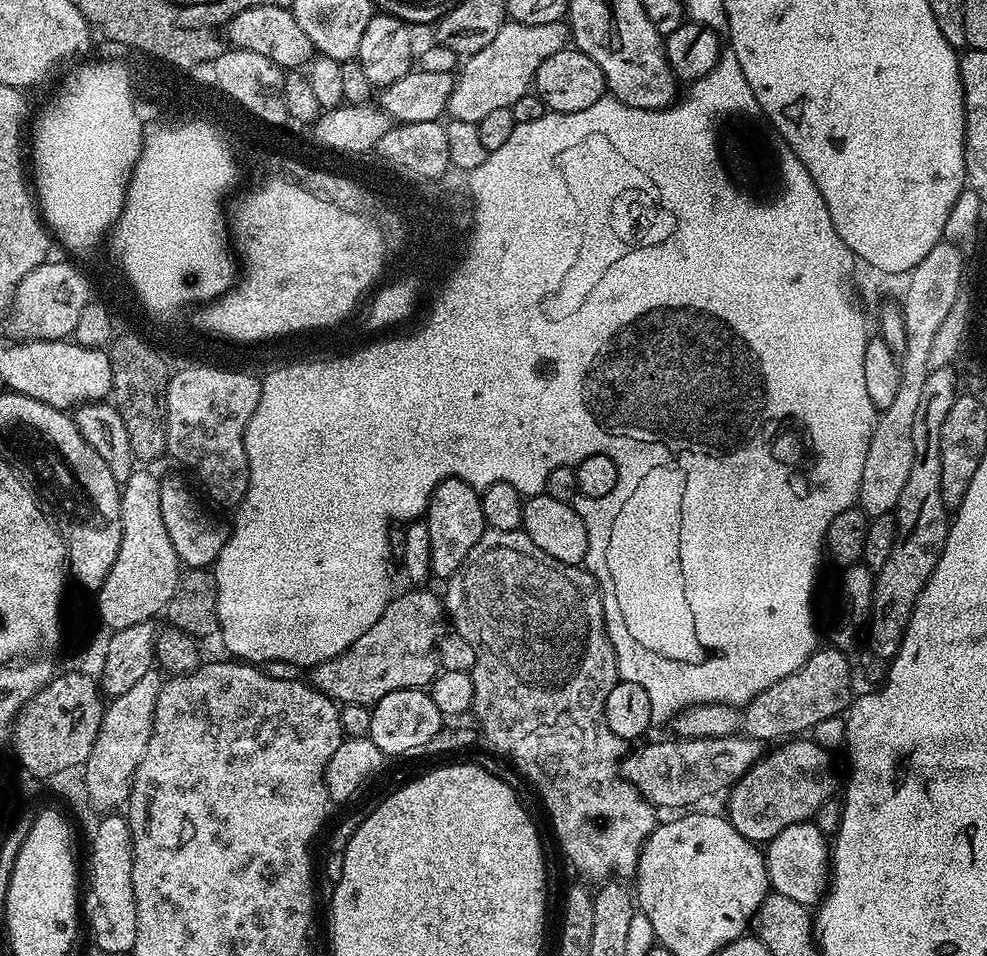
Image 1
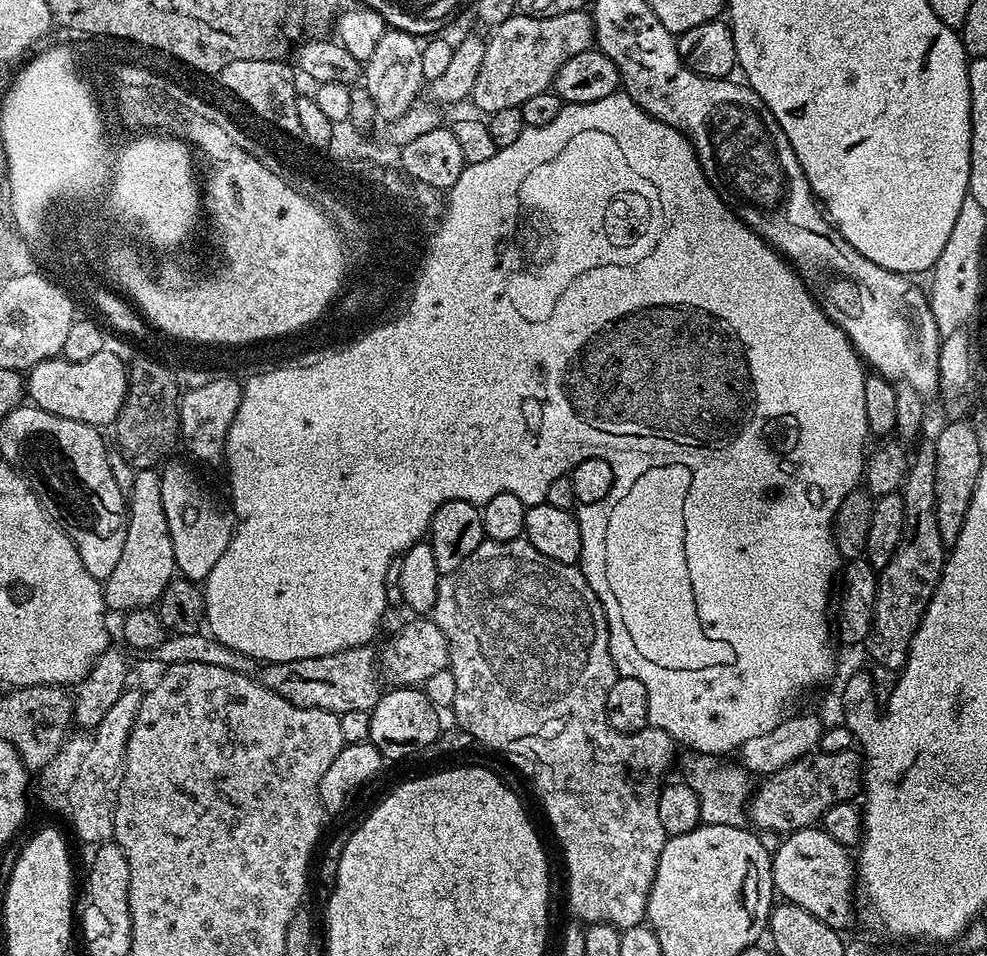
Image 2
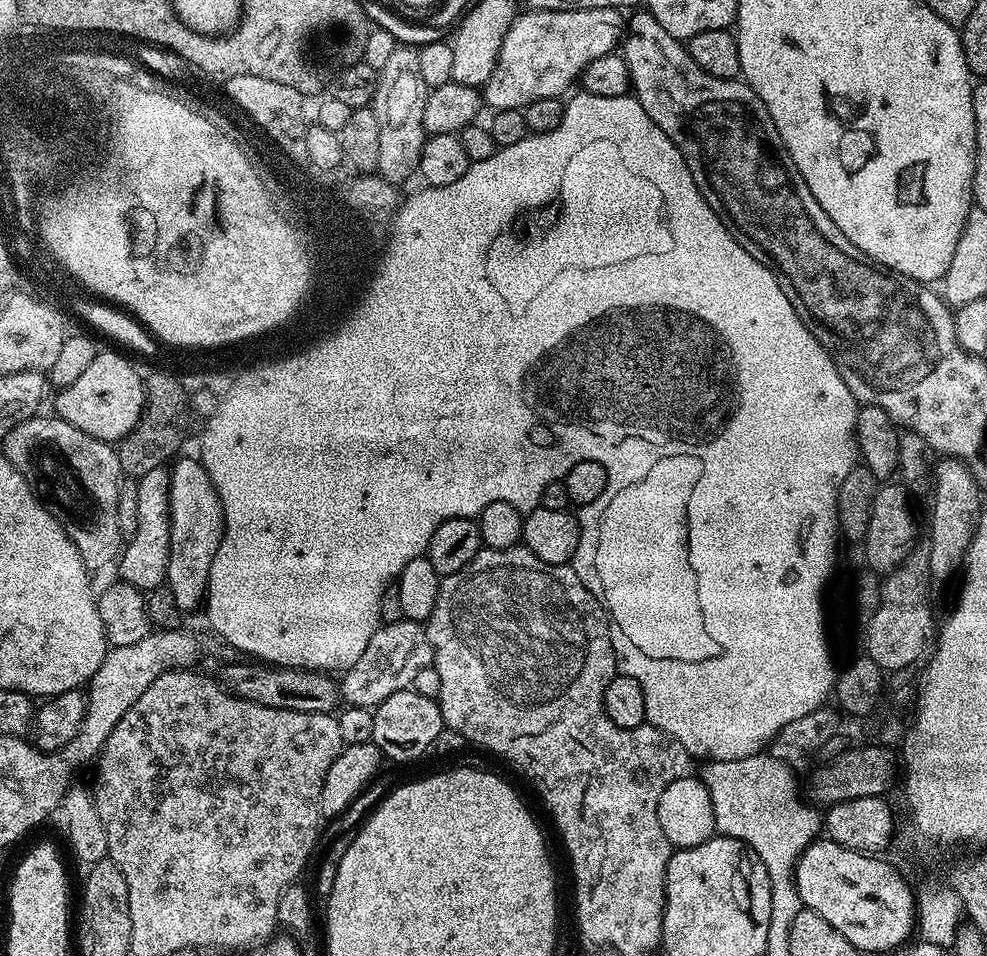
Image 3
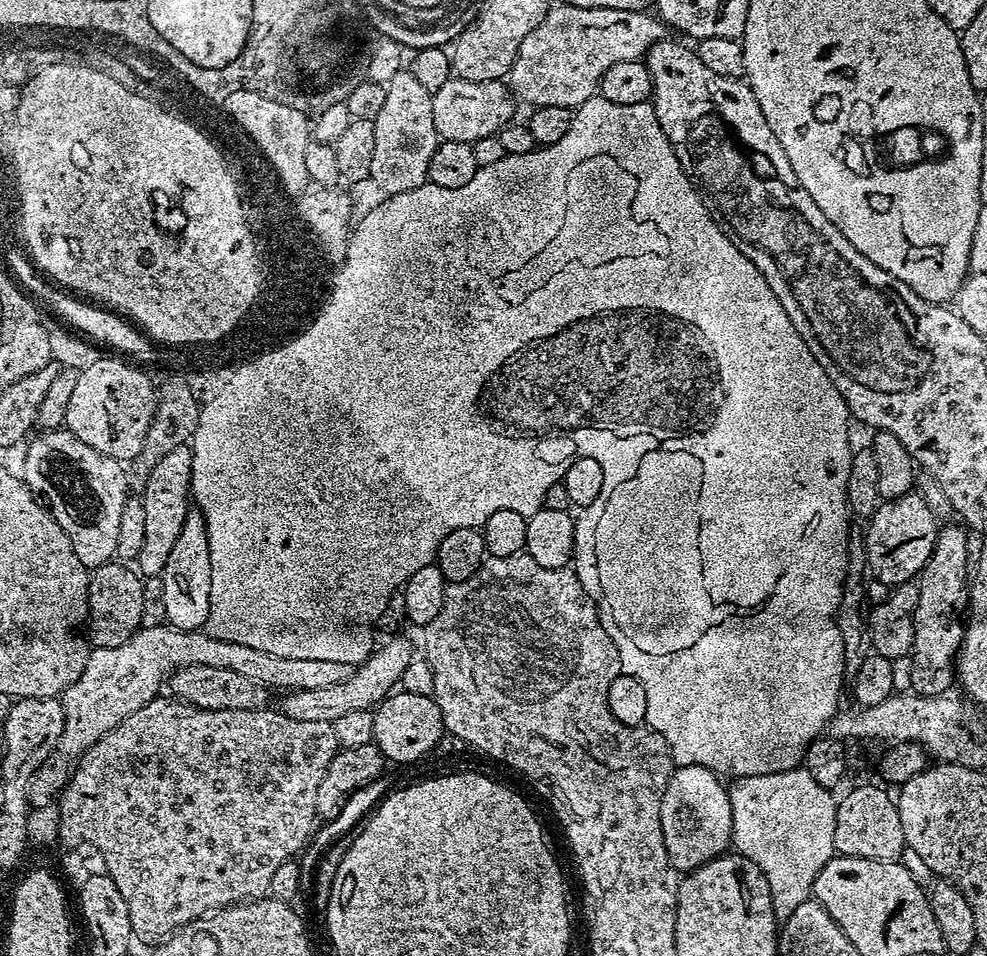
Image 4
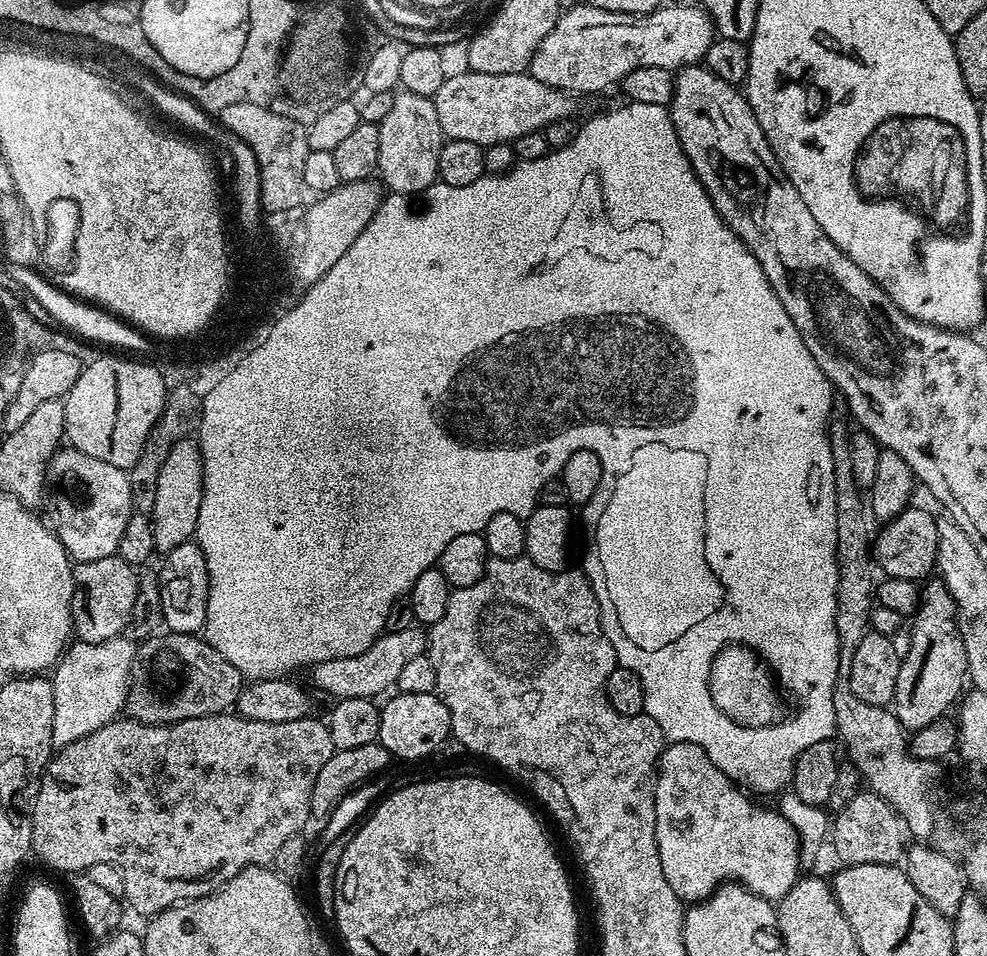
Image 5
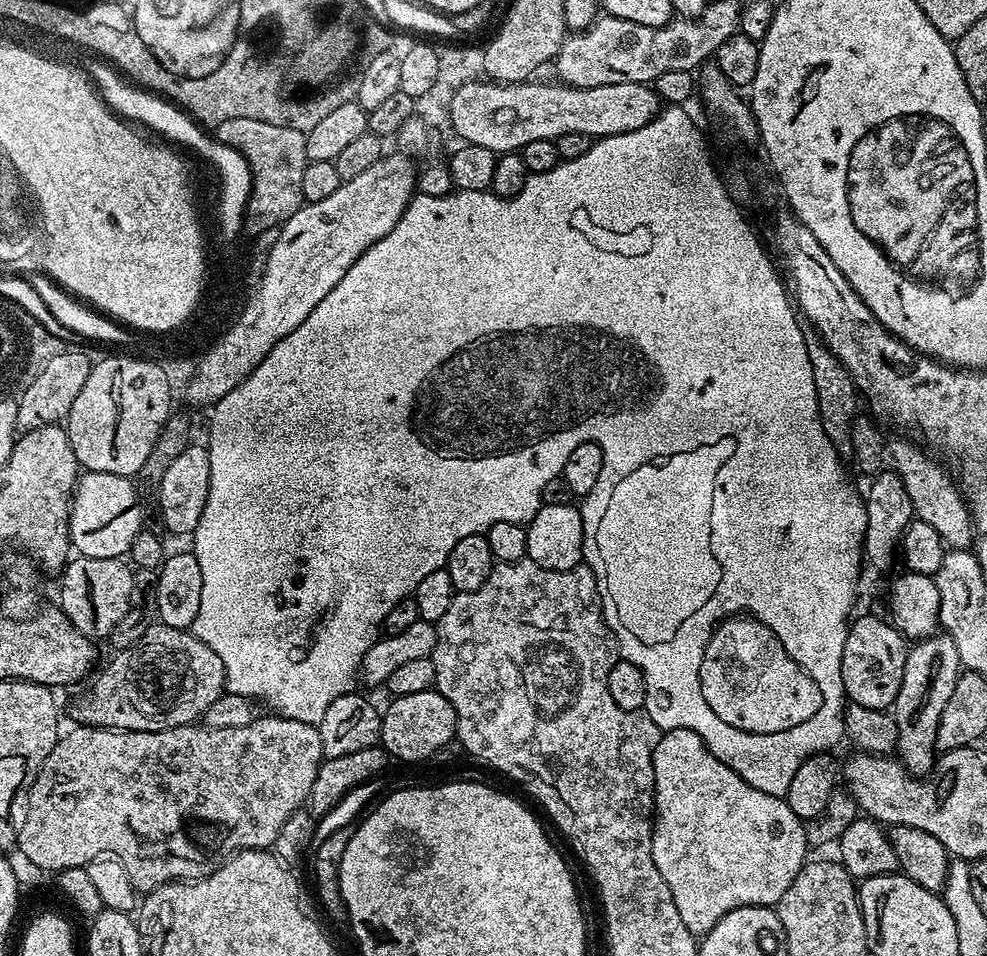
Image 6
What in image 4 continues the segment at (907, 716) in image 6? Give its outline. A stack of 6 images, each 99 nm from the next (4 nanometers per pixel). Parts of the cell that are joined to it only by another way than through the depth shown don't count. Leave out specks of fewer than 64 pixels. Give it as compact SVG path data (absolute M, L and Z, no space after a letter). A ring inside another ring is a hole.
M949 522L937 531L934 550L915 581L918 586L918 607L914 609L912 639L911 691L918 696L937 696L949 691L958 676L958 657L964 645L966 613L970 608L969 529L963 523Z

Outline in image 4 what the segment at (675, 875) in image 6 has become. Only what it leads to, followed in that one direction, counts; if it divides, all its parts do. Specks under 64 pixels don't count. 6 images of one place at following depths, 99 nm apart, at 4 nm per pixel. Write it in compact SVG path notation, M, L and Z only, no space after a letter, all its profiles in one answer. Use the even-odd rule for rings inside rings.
M681 764L673 771L660 799L660 817L662 838L677 873L692 872L707 860L721 855L729 847L732 824L728 789L722 783L721 777L708 768L697 764Z

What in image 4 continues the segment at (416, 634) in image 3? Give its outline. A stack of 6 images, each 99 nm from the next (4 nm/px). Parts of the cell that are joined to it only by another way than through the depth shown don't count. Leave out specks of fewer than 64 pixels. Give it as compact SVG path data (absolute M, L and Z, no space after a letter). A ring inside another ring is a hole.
M404 634L389 635L385 644L375 649L367 660L353 667L350 678L338 682L334 686L326 686L322 690L294 690L285 692L279 698L278 710L286 714L286 718L299 718L302 722L322 722L337 720L349 710L372 710L399 685L402 670L410 666L414 658L412 644Z

